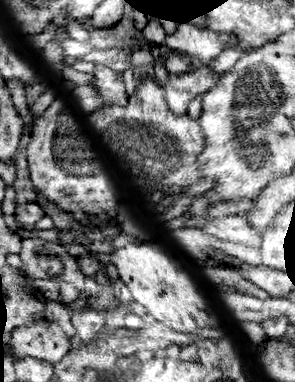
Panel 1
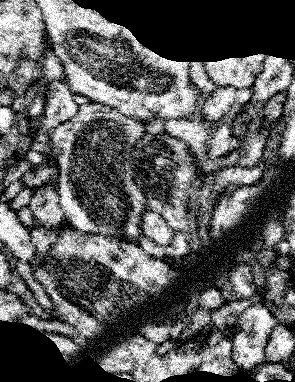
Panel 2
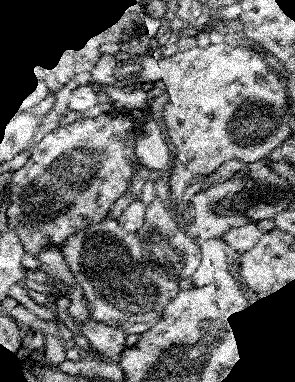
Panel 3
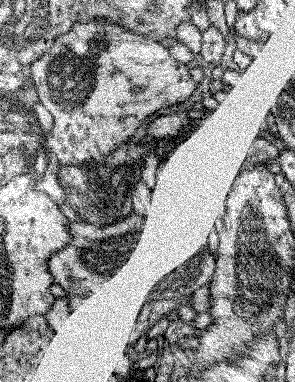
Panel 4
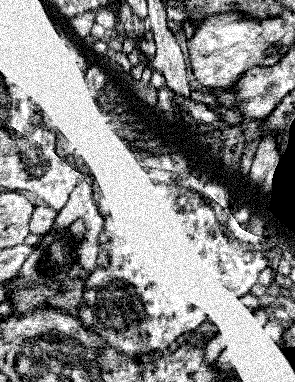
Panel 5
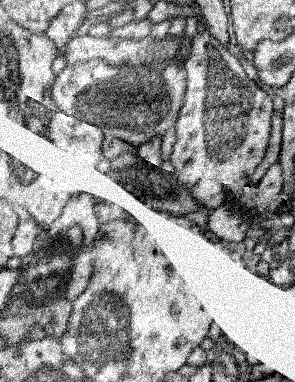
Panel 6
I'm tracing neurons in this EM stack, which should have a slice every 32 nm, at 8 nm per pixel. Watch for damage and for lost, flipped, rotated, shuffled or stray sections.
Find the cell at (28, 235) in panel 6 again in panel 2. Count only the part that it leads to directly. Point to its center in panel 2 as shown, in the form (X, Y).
(213, 111)

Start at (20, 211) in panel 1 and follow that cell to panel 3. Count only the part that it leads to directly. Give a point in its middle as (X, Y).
(83, 96)

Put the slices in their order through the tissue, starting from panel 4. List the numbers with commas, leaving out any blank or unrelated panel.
4, 6, 5, 3, 2, 1

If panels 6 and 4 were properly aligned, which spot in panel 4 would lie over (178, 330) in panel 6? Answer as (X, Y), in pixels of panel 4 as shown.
(149, 74)

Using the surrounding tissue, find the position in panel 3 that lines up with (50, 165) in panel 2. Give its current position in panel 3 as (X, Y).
(74, 292)

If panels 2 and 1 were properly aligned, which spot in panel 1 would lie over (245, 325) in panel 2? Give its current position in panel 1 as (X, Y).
(48, 330)

